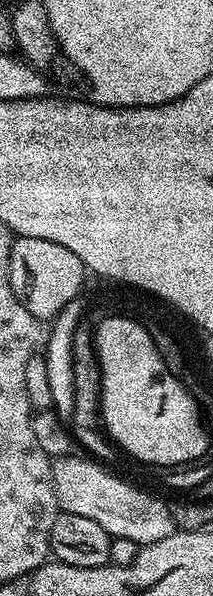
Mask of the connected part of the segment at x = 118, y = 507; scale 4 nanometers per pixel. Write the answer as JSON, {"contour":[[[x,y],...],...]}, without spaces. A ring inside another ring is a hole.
{"contour":[[[75,456],[58,458],[51,466],[53,487],[62,512],[85,515],[85,519],[93,519],[93,523],[105,527],[110,537],[133,539],[140,547],[157,543],[176,532],[172,506],[150,497],[146,488],[108,471],[102,464]]]}

